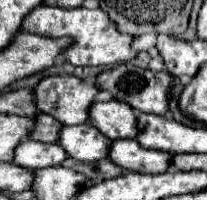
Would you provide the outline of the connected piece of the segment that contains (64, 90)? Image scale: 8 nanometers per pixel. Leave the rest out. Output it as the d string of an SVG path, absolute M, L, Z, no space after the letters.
M62 74L42 78L34 92L38 108L68 126L88 120L88 108L98 94L98 88L72 74Z

